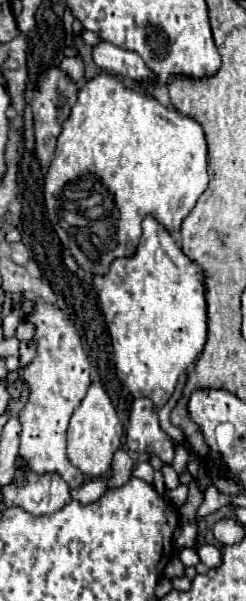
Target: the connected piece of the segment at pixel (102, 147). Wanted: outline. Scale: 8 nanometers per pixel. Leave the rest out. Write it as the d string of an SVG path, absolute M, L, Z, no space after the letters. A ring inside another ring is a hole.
M101 73L95 79L89 79L81 89L79 89L79 99L71 111L71 117L65 121L63 131L57 139L57 151L53 155L47 179L45 179L45 207L47 207L47 215L49 221L57 233L57 237L61 239L63 247L71 253L71 257L77 261L79 269L83 269L85 273L89 273L91 277L95 275L105 275L109 271L109 265L119 259L119 257L131 257L137 251L139 239L141 239L141 221L151 215L155 217L169 233L175 233L181 229L183 219L193 211L193 205L197 203L197 199L201 197L201 193L207 189L209 177L207 177L207 143L205 143L205 135L203 129L197 121L183 117L181 113L177 113L175 109L167 109L163 107L155 97L151 97L145 91L135 91L135 89L127 89L121 81L117 81L113 75Z

